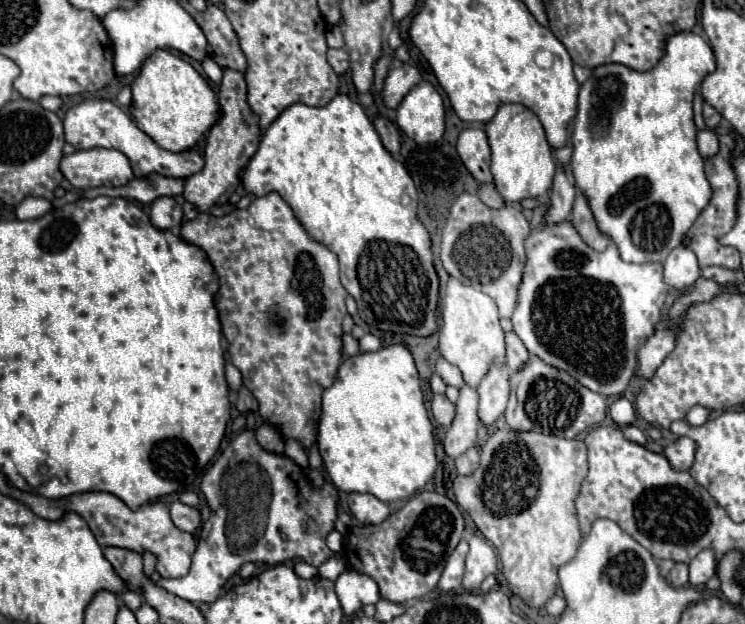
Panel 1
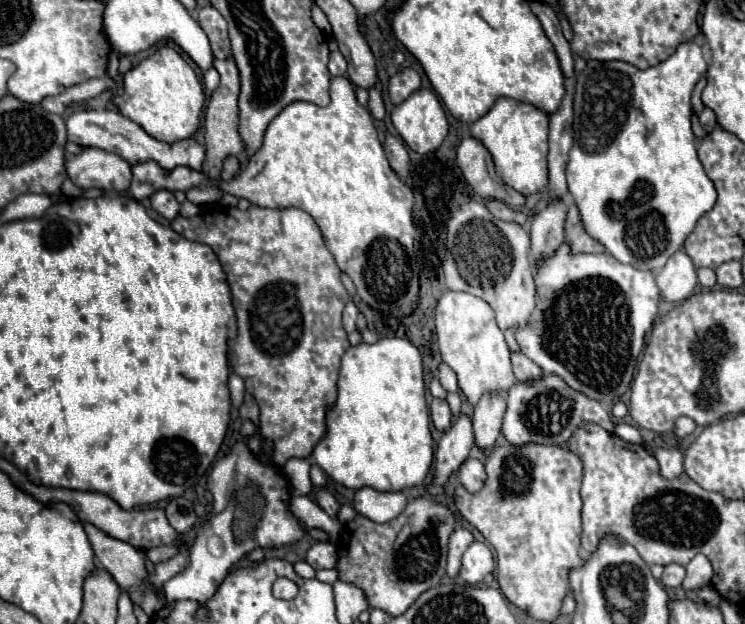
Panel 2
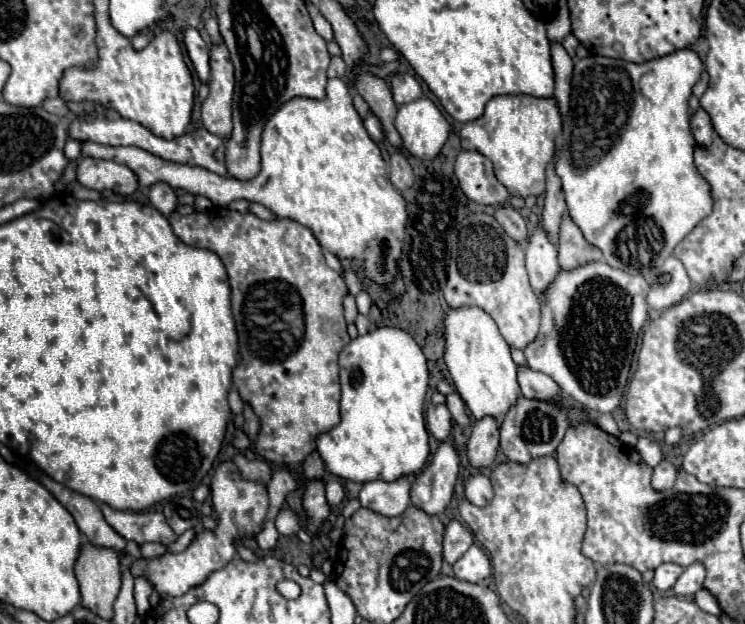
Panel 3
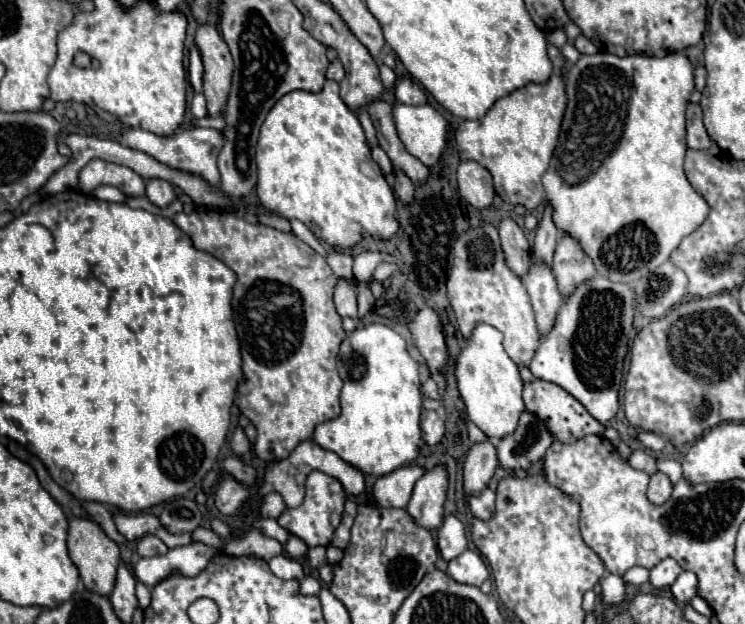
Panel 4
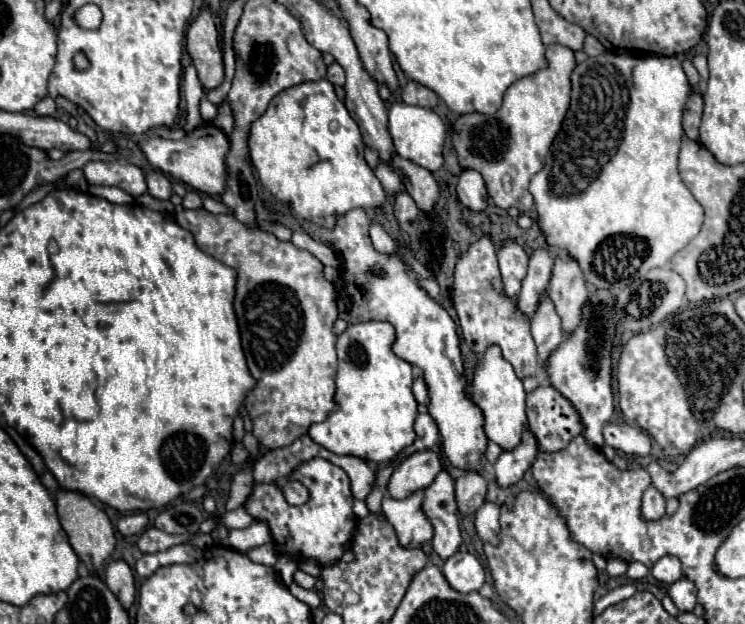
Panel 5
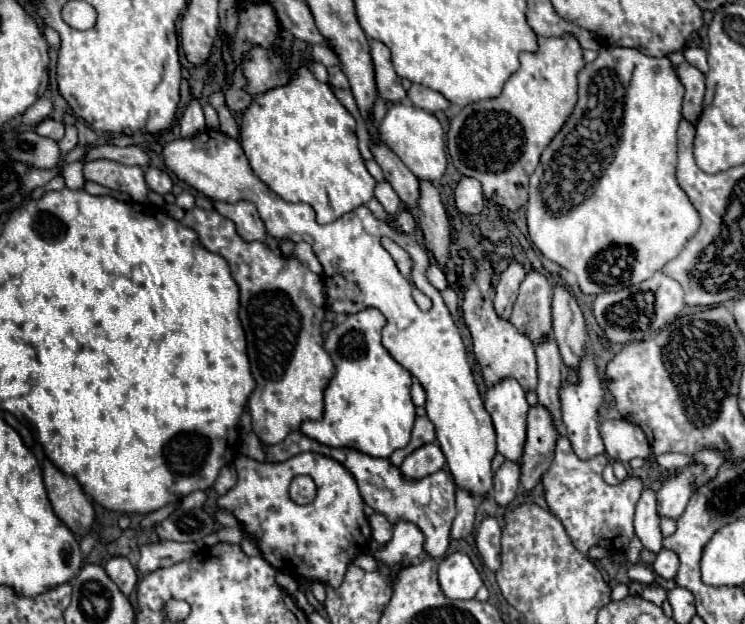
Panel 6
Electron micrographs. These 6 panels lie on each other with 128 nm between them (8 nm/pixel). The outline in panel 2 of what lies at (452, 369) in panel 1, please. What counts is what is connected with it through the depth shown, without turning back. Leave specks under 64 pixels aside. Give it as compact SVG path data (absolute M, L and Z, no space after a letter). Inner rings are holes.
M440 364L438 370L440 370L438 378L440 378L440 384L444 386L444 390L446 390L446 392L458 392L458 384L456 384L454 372L452 372L446 364Z

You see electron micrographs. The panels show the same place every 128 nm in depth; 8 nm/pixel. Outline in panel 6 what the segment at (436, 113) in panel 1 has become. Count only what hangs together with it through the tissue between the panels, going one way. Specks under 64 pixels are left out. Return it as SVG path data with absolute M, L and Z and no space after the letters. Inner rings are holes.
M408 102L402 104L392 104L380 124L380 140L404 160L406 168L418 178L418 180L440 180L446 172L446 154L444 154L444 132L440 122L436 120L434 114L424 112L422 108L416 108Z

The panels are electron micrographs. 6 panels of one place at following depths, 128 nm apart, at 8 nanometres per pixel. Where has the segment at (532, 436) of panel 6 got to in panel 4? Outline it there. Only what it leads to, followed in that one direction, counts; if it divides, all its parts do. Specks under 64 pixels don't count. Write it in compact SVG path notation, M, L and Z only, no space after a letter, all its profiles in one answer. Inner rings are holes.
M534 380L534 382L524 384L524 404L526 404L528 412L532 412L534 416L540 416L540 420L544 420L544 424L548 424L548 432L552 432L552 438L560 440L562 444L576 442L588 434L602 434L604 432L604 426L598 424L588 414L588 410L558 384L552 384L546 380Z

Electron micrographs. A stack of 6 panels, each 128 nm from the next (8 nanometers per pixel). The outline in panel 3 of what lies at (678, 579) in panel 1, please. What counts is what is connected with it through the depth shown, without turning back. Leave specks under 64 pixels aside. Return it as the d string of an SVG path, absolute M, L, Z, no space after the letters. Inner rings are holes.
M666 562L666 564L660 564L656 570L654 570L654 580L652 584L658 588L658 590L668 590L674 586L674 582L678 580L680 572L684 572L682 566L678 564L672 564L672 562Z

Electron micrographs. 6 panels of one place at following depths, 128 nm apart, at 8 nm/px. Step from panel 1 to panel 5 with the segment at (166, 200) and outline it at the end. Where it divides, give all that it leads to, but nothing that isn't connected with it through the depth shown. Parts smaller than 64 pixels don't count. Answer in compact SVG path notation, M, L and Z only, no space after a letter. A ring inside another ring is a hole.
M148 172L146 174L146 182L148 182L148 192L154 196L154 198L160 198L160 200L168 200L170 194L172 194L172 184L170 180L162 174L162 172Z

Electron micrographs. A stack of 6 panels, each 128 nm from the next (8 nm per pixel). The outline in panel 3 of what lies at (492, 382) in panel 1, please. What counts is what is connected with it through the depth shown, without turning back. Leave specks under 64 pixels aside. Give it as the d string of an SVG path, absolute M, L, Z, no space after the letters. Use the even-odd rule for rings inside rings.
M494 418L476 420L472 436L466 444L466 456L472 468L488 468L494 464L498 454L498 422Z

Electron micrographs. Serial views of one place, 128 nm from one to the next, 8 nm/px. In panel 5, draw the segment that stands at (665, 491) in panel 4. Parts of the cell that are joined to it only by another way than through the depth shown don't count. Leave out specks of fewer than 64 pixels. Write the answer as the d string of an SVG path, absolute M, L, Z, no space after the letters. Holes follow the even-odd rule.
M650 486L642 496L642 518L648 522L660 520L664 516L664 506L666 500L662 498L662 494L654 486Z

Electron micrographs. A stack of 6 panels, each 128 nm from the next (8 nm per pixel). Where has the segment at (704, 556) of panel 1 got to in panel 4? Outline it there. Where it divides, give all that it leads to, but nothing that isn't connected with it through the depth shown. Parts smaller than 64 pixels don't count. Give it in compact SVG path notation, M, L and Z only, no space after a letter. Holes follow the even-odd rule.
M682 572L672 584L672 594L680 604L688 604L698 594L698 580L694 572Z

